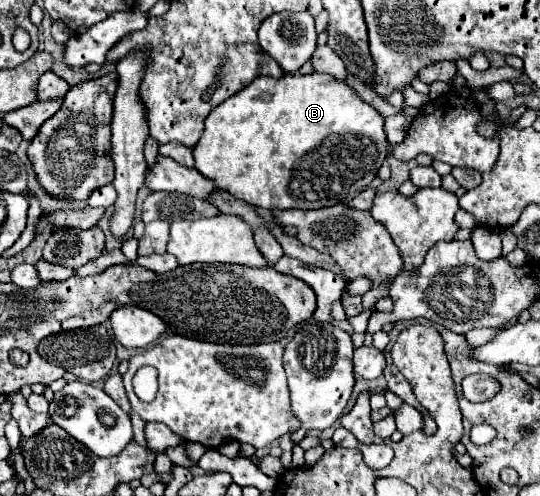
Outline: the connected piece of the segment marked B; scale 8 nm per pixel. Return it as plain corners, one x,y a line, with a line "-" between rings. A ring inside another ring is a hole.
312,72
312,74
284,74
280,78
270,78
270,76
260,76
256,80
250,82
250,86
246,86
244,90
236,92
234,96
230,96
228,100
224,100
220,106
216,106
216,110
212,110
206,118
206,128
204,134
200,138
200,142
194,148
194,160
196,160
196,170
200,174
204,174
206,178
214,180
220,188
228,190
234,198
244,200
248,204
254,206
262,206
262,208
326,208
332,204
340,204
346,198
352,198
354,194
358,194
358,190
362,192
376,176
378,168
382,166
382,162
386,160
386,156
390,154
390,144
386,140
386,132
384,132
384,118
370,106
366,104
362,98
358,98
358,94
346,86
342,80
330,78
330,74
320,74
320,72

